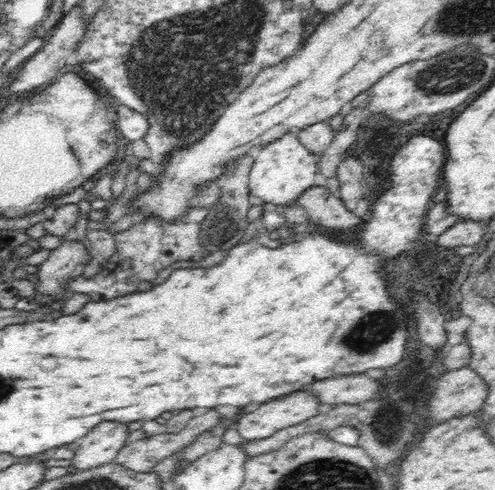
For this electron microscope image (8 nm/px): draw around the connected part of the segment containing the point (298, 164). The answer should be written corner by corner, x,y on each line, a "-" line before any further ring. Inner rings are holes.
286,132
278,142
270,142
258,151
258,158
253,162
249,172
248,188
252,196
260,198
265,207
279,209
296,203
296,198
314,186
314,176
319,168
318,156
312,154
295,133

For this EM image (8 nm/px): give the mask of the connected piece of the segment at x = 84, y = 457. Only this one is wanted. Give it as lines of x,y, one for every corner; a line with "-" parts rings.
116,422
98,424
96,430
92,430
78,442
69,472
74,474
74,471
115,463
128,435
127,425

